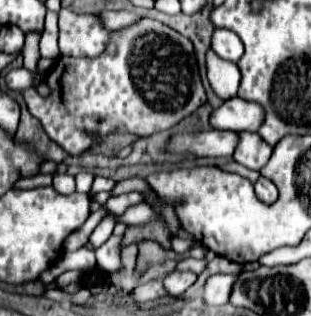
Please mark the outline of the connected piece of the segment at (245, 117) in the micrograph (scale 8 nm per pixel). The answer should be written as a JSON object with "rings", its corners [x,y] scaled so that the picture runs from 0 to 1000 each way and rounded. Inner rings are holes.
{"rings":[[[740,310],[682,354],[675,386],[701,411],[830,418],[830,399],[842,399],[842,373],[849,373],[849,348],[842,335],[830,335],[830,323]]]}

